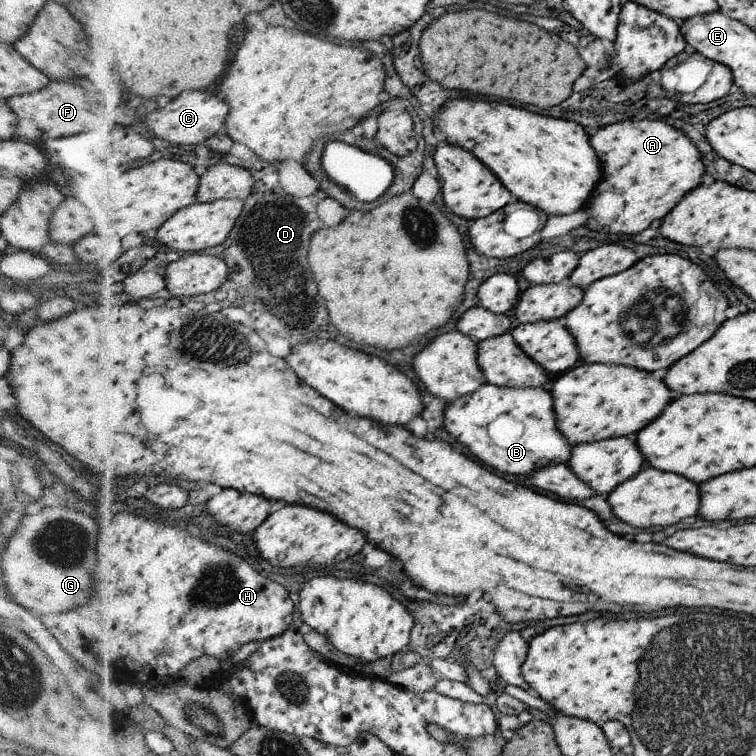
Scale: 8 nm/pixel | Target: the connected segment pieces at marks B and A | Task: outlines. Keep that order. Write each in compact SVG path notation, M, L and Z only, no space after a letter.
M490 383L482 385L476 392L457 398L447 404L443 412L444 432L463 444L482 464L492 466L500 474L528 476L530 472L567 463L572 457L572 444L558 430L553 397L542 387L499 387Z
M639 119L634 121L620 121L603 126L590 135L593 149L597 152L601 166L602 178L600 184L593 190L589 198L586 211L588 213L586 228L598 230L602 234L638 234L646 230L654 220L662 220L702 182L707 180L705 166L702 162L700 150L692 140L688 140L679 130L670 124L655 119Z

